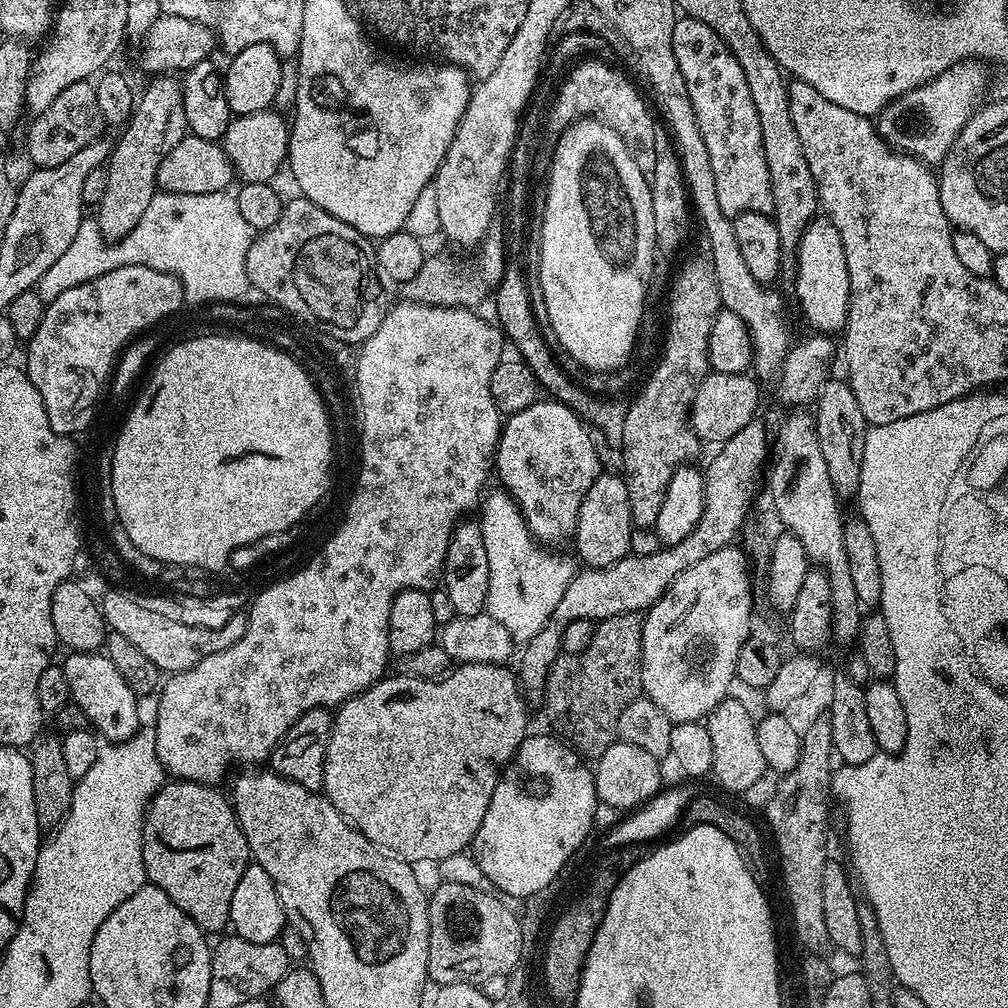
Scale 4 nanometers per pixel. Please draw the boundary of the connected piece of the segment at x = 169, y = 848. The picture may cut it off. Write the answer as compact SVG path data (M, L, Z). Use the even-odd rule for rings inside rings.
M173 779L156 791L148 811L144 813L142 858L148 875L147 883L166 890L172 901L205 934L223 933L229 927L230 898L234 898L234 889L238 887L238 881L250 863L246 834L242 834L240 823L236 821L236 812L232 809L229 797L225 793L223 796L220 790L211 784Z

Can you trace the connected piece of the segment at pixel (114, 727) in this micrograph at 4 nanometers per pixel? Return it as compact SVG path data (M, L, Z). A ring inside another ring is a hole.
M69 651L67 655L62 660L62 667L66 674L66 683L70 685L71 703L79 706L82 714L86 714L89 725L108 742L129 740L131 736L135 736L142 727L141 701L136 692L126 686L126 678L118 674L118 666L114 666L114 662L110 662L110 658L103 651Z

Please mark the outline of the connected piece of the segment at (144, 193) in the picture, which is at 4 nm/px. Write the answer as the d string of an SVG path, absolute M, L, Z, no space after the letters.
M156 74L149 80L152 81L145 86L141 96L139 93L132 114L123 125L122 131L124 133L121 134L120 141L114 144L108 157L106 190L102 194L102 202L94 213L98 230L108 242L122 239L126 234L130 234L130 230L134 230L134 226L138 226L146 206L150 206L150 202L156 197L158 191L156 175L158 174L158 166L162 166L162 158L166 158L166 154L170 154L170 150L174 150L174 146L178 146L178 142L182 142L188 127L183 83L172 74Z

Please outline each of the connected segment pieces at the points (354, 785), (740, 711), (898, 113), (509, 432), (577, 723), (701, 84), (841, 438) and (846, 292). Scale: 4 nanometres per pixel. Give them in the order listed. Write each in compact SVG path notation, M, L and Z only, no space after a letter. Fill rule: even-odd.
M462 664L453 667L439 680L427 680L407 674L392 677L389 675L387 678L381 678L376 684L370 685L365 692L351 696L334 712L324 763L323 795L327 796L329 802L342 813L345 820L351 822L370 843L393 856L399 856L401 860L439 862L450 858L450 854L465 851L478 834L478 826L482 826L482 818L486 818L486 806L490 806L490 798L498 786L500 773L508 767L518 746L530 732L528 728L530 704L520 687L517 673L513 669L511 672L510 669L511 667L498 664Z
M729 698L718 702L714 710L706 717L710 730L710 739L714 749L714 766L711 775L728 792L748 792L769 771L766 758L758 747L757 717L740 700Z
M976 62L956 64L925 84L919 84L901 96L895 96L878 113L876 130L897 152L905 152L929 166L939 166L947 156L961 128L981 107L980 95L990 84L989 69Z
M551 398L537 399L536 403L526 406L526 410L518 410L518 414L503 421L496 447L494 476L500 479L499 487L518 505L533 538L541 545L556 546L552 544L564 544L567 540L569 543L575 537L578 506L582 506L586 490L590 490L590 486L602 475L600 456L596 453L591 435L593 433L588 425L574 414L574 410Z
M635 612L618 614L597 623L594 638L582 654L560 655L548 671L548 681L544 687L542 705L548 711L548 720L553 724L555 735L567 742L580 753L581 757L598 758L611 744L618 740L618 718L630 702L641 699L642 682L642 630L644 621Z
M687 18L677 19L674 26L674 58L678 58L678 70L682 70L698 120L700 143L714 172L718 206L733 218L747 212L771 213L770 170L762 150L762 126L758 126L758 110L754 110L754 98L750 98L750 86L746 86L738 58L710 26Z
M829 378L820 388L814 401L814 419L818 434L818 447L822 449L822 459L826 462L826 471L830 474L830 482L834 486L837 497L841 501L855 497L860 491L862 478L862 450L866 442L868 428L858 406L858 398L854 398L854 390L847 379Z
M817 218L805 230L800 248L796 251L796 282L794 285L796 300L800 303L800 312L813 324L820 334L836 334L848 321L848 299L850 299L850 274L846 270L846 250L842 246L842 234L827 218Z

